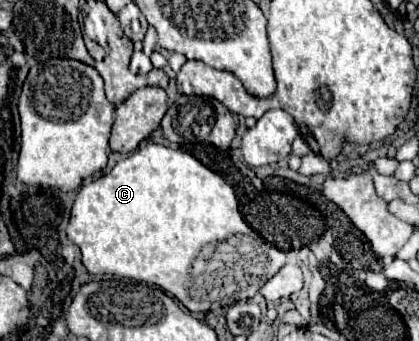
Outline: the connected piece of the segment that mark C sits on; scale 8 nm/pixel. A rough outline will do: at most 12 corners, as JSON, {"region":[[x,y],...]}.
{"region":[[179,145],[81,186],[91,274],[191,312],[253,298],[285,252]]}

